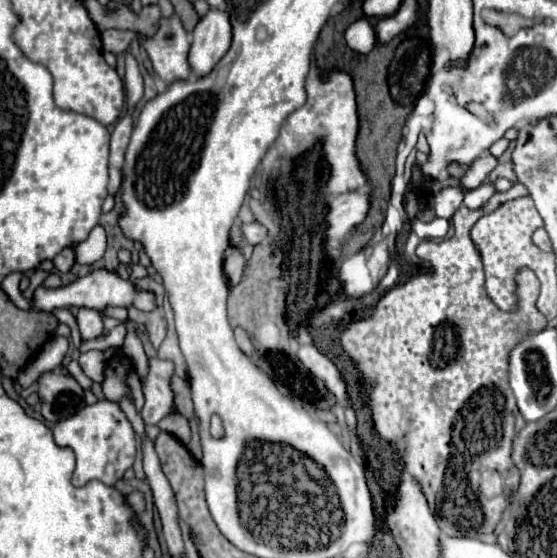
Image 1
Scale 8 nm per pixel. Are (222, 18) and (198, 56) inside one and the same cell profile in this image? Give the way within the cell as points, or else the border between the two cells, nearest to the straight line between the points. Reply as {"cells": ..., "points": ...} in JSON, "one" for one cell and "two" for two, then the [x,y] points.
{"cells":"one","points":[[212,22],[203,53]]}

